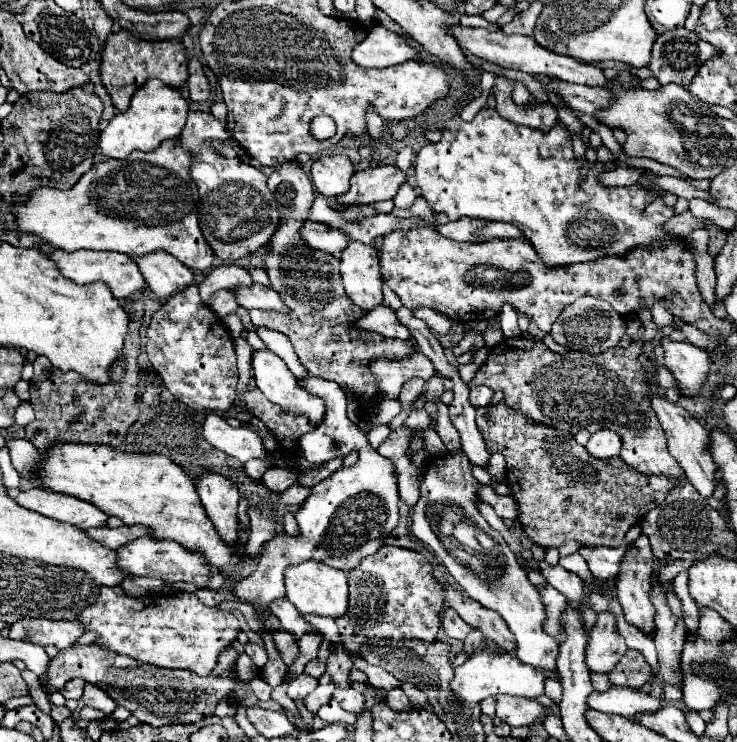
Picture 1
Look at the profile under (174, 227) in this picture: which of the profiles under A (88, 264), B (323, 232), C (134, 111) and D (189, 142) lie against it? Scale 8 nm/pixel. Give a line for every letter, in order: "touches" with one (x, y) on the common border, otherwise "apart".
A: touches (90, 249)
B: apart
C: touches (143, 151)
D: touches (198, 196)

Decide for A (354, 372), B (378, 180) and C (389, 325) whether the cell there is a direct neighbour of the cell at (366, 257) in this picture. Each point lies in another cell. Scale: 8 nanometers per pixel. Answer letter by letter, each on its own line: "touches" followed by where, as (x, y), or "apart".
A: touches (344, 288)
B: apart
C: touches (374, 307)

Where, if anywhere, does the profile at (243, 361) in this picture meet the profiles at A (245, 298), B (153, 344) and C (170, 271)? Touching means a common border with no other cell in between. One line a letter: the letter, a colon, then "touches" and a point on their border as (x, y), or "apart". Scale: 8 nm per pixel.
A: apart
B: touches (236, 367)
C: apart

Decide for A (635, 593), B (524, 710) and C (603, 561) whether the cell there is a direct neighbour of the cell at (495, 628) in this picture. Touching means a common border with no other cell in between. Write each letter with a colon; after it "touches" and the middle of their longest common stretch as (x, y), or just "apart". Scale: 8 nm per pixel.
A: apart
B: apart
C: apart

